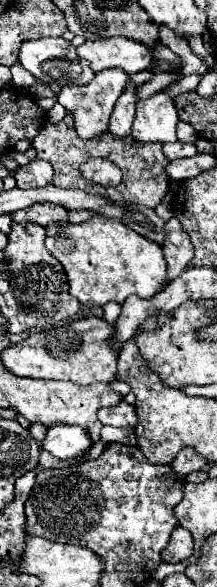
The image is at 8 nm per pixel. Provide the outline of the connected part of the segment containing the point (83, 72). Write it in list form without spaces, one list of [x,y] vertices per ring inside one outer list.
[[[48,37],[48,39],[36,39],[22,43],[20,47],[20,65],[30,71],[34,77],[38,77],[44,83],[58,83],[60,87],[72,83],[72,85],[86,85],[96,75],[86,59],[80,59],[76,47],[70,41],[64,41],[62,37]]]

